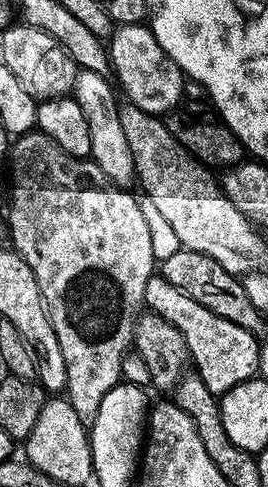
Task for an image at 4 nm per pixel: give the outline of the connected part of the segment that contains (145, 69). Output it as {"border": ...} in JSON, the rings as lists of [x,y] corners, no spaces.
{"border":[[[122,25],[117,28],[113,32],[112,38],[109,40],[108,43],[108,56],[110,58],[110,69],[113,75],[113,78],[116,80],[118,78],[117,86],[120,88],[122,86],[123,93],[128,97],[127,102],[138,109],[140,109],[142,112],[146,112],[149,115],[156,115],[159,117],[167,116],[168,114],[176,111],[181,106],[181,99],[184,95],[184,91],[182,89],[182,83],[184,84],[184,76],[182,74],[182,70],[175,65],[173,61],[168,57],[168,53],[164,53],[164,49],[160,49],[160,41],[156,41],[156,37],[154,36],[153,31],[150,30],[149,26],[146,25]]]}

